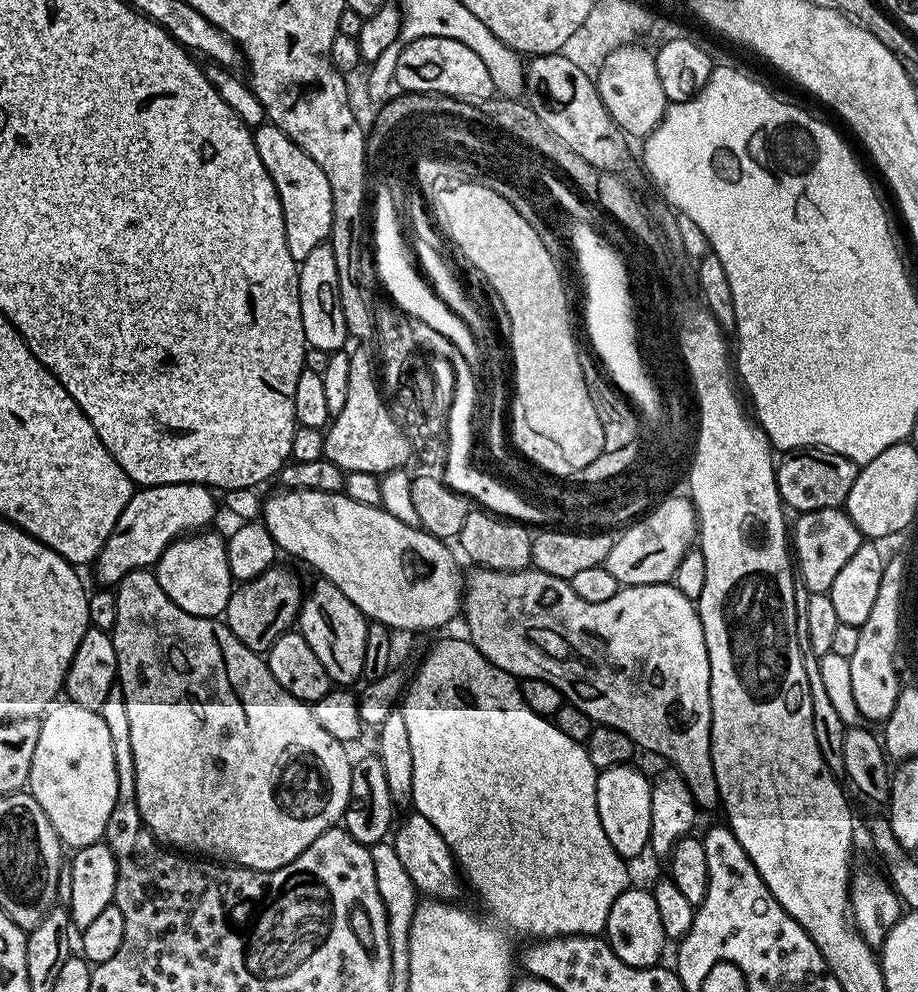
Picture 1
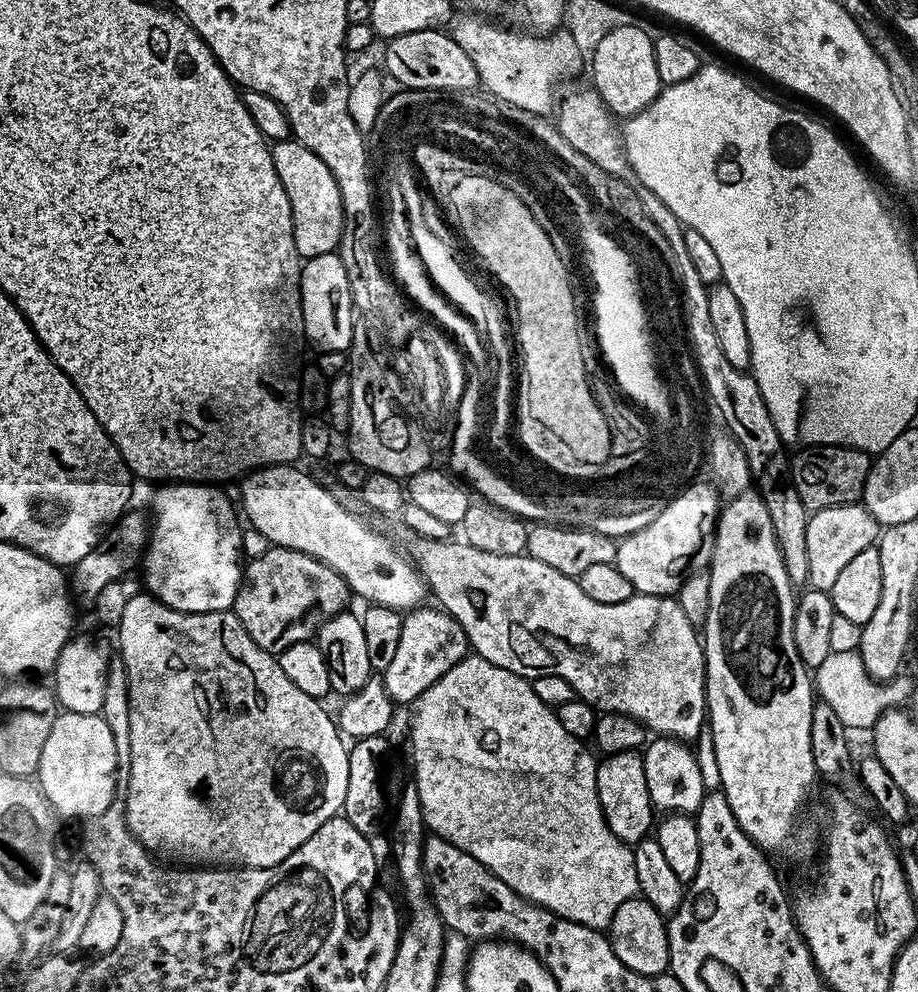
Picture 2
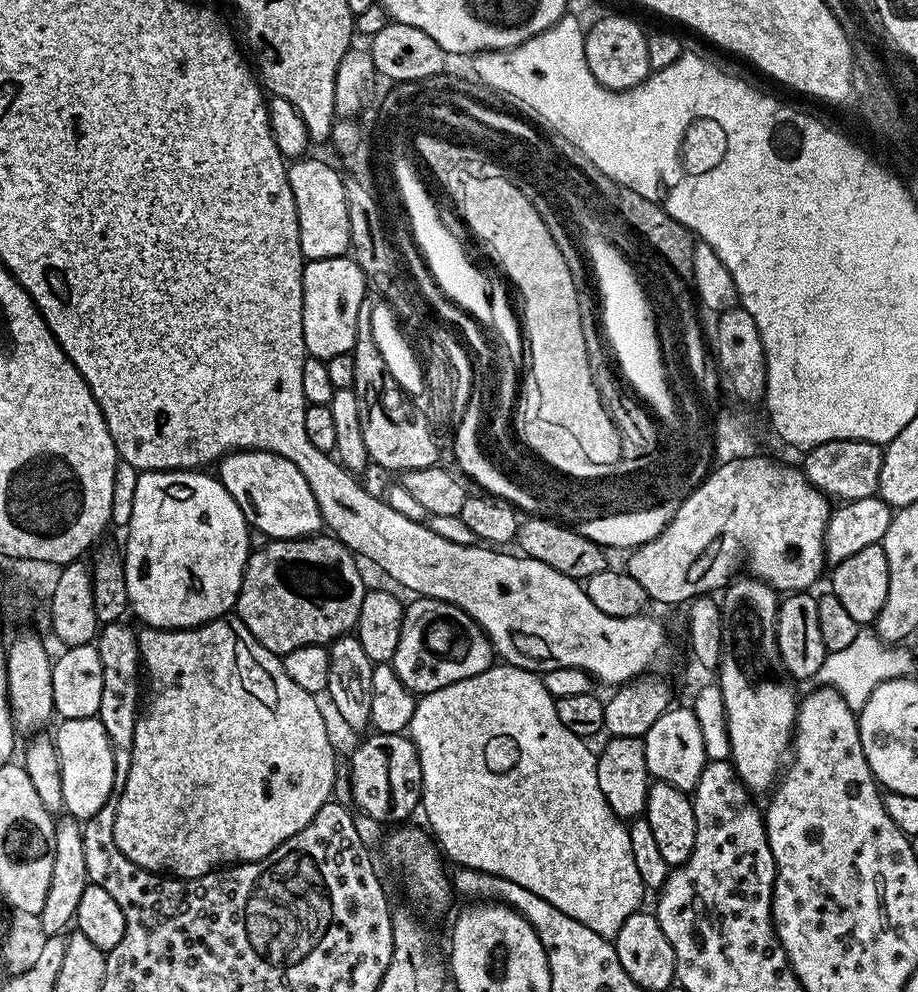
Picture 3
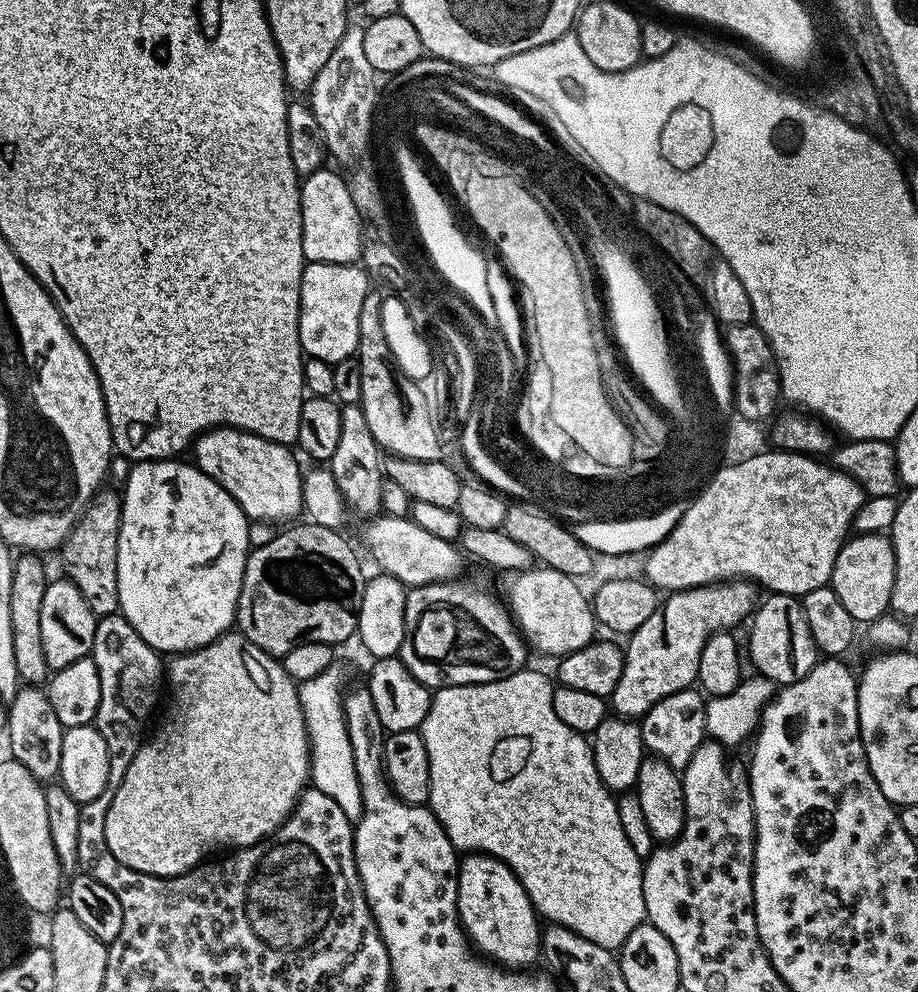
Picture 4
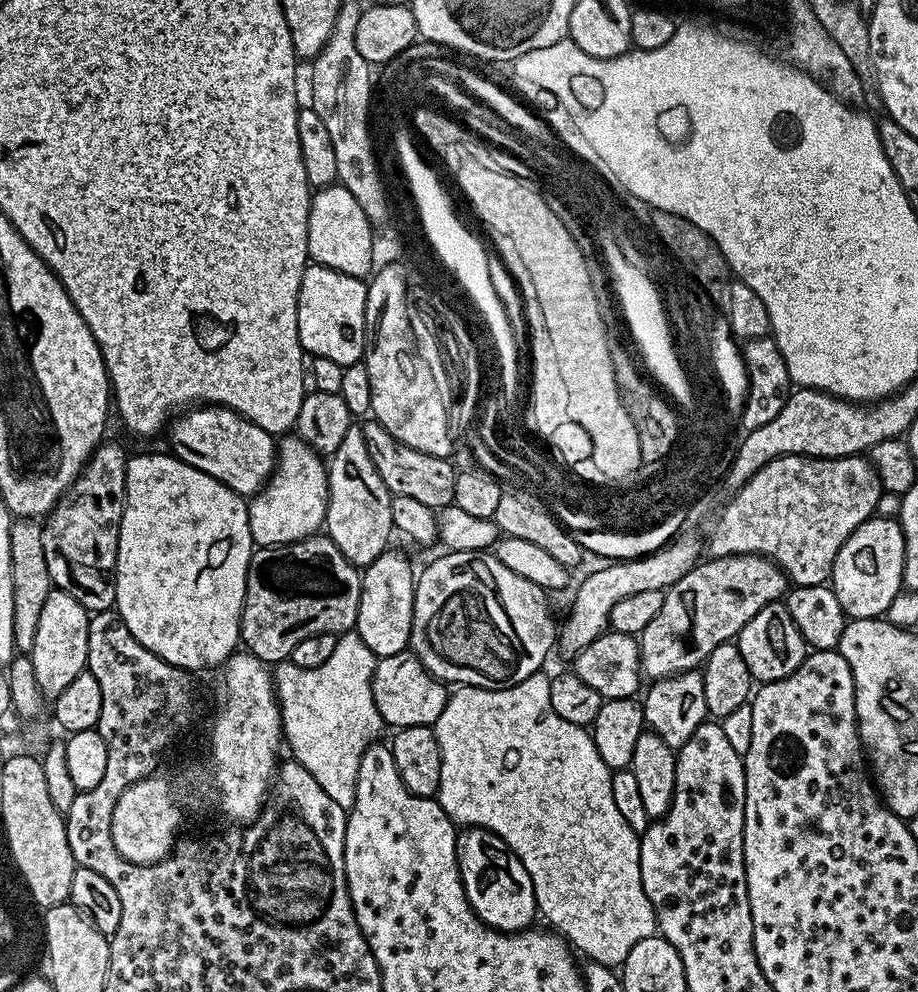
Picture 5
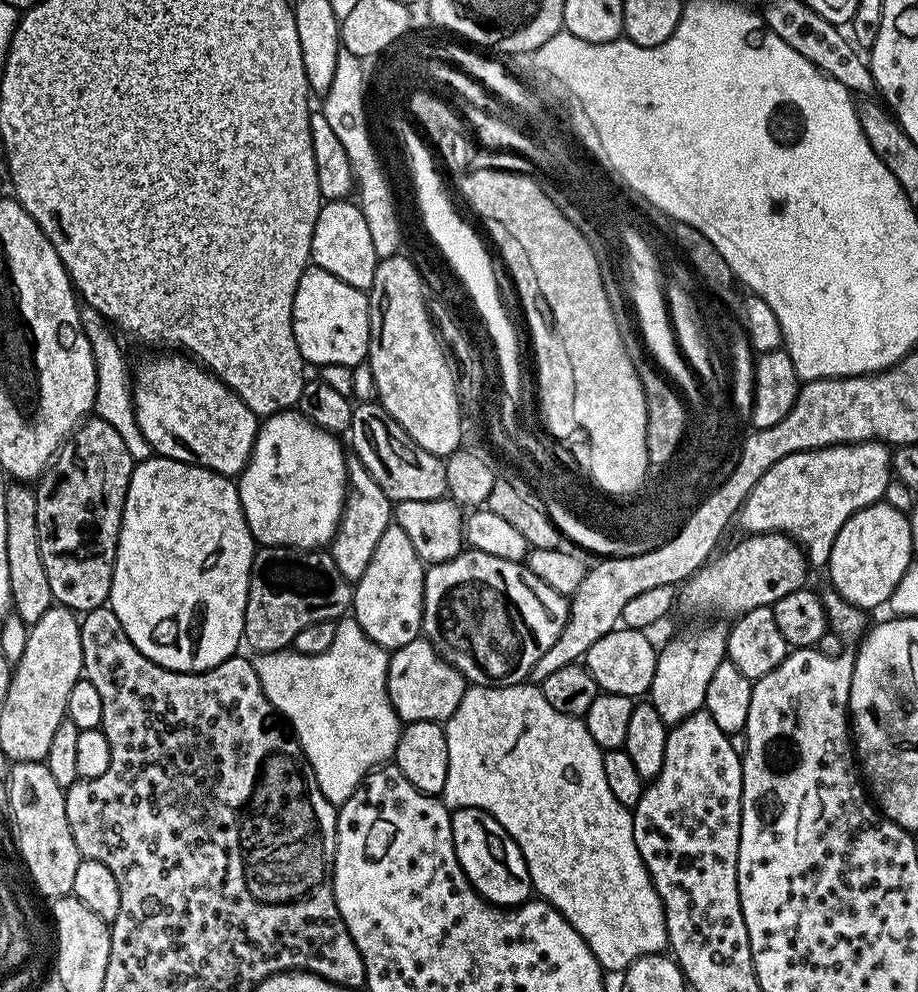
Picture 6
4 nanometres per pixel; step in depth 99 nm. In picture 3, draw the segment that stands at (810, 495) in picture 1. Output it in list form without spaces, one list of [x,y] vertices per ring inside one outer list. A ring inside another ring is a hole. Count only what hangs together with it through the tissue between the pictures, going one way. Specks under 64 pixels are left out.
[[[831,440],[807,449],[802,471],[819,492],[836,502],[870,498],[880,490],[884,448],[869,440]]]

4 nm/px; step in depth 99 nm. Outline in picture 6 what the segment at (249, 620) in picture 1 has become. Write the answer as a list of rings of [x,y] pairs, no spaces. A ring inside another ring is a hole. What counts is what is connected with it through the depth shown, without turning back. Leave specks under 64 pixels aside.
[[[283,546],[261,547],[252,557],[252,573],[248,579],[248,597],[244,611],[243,643],[249,644],[256,654],[283,652],[301,630],[306,630],[306,626],[314,626],[314,622],[339,621],[347,617],[352,608],[353,591],[353,581],[342,578],[338,566],[334,566],[331,551]]]

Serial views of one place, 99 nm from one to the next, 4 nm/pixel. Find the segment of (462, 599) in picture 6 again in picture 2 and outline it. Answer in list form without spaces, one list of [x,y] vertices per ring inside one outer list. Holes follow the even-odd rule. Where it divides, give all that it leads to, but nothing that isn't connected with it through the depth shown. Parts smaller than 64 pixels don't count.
[[[413,607],[407,613],[409,616],[403,617],[402,634],[398,638],[394,662],[390,662],[390,666],[386,666],[382,673],[386,690],[397,705],[411,705],[427,688],[434,686],[434,682],[438,682],[438,678],[442,678],[446,670],[450,670],[470,652],[466,634],[457,620],[439,607],[420,607]]]

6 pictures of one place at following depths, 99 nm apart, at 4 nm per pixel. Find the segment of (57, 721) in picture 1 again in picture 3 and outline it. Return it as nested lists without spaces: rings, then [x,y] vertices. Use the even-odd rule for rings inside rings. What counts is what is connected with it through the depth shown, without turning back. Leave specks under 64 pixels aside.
[[[96,716],[61,719],[54,731],[62,766],[62,798],[67,815],[83,822],[90,819],[114,796],[114,754],[106,730]]]

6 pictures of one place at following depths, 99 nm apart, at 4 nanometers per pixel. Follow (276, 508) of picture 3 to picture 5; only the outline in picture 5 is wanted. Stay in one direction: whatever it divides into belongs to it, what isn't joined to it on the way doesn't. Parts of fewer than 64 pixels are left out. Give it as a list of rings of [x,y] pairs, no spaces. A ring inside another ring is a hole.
[[[196,406],[171,421],[171,455],[210,474],[240,496],[251,498],[268,483],[276,466],[277,441],[252,420],[239,416],[233,408]]]

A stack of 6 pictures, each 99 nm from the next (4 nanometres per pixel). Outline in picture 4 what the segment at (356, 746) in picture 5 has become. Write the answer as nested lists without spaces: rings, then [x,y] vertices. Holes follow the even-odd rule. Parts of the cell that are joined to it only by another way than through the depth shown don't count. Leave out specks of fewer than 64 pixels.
[[[339,666],[327,668],[318,678],[310,678],[299,685],[300,705],[308,731],[310,749],[310,784],[322,790],[326,798],[334,798],[346,818],[353,822],[364,813],[362,790],[358,782],[358,770],[354,770],[354,750],[350,750],[350,738],[344,721],[344,672]]]

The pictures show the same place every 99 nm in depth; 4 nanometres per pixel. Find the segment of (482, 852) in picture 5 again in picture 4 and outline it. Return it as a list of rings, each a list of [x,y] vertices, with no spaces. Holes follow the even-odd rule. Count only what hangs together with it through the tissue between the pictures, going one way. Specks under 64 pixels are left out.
[[[468,854],[459,861],[456,881],[458,882],[460,925],[468,935],[473,949],[479,955],[509,970],[524,970],[535,965],[532,963],[542,956],[542,924],[532,900],[526,894],[513,868],[493,856]]]

